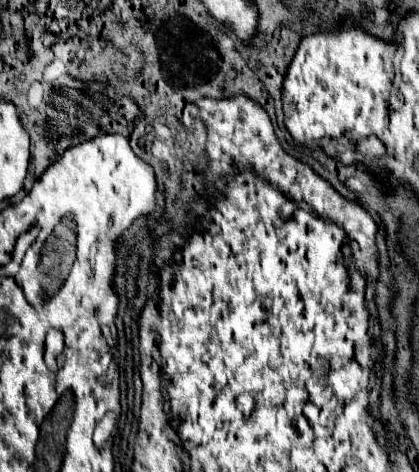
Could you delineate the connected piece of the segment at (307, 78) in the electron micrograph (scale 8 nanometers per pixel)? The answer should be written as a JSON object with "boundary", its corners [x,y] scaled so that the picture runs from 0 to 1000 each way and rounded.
{"boundary":[[[838,47],[809,64],[723,81],[680,161],[680,216],[695,220],[695,237],[685,233],[685,271],[695,288],[742,314],[766,309],[771,288],[819,284],[852,297],[866,297],[881,284],[900,288],[905,271],[919,267],[924,203],[938,169],[938,119],[943,97],[876,76],[866,64],[857,64],[857,55],[838,55]]]}

